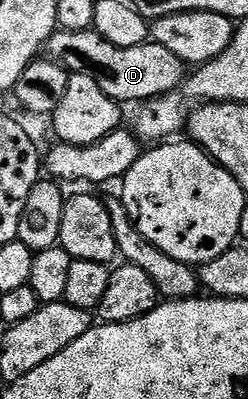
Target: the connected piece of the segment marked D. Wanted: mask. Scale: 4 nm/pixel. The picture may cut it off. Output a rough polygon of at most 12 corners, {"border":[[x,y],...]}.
{"border":[[57,30],[47,59],[117,102],[177,91],[178,54]]}

